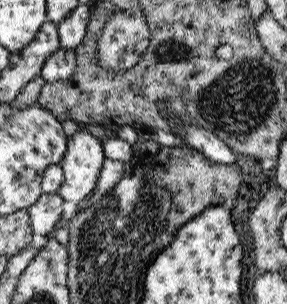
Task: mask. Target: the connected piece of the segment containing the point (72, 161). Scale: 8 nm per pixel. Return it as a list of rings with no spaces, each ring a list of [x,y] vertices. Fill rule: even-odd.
[[[86,131],[74,133],[67,139],[66,152],[59,163],[63,181],[56,193],[63,201],[75,204],[84,201],[96,186],[98,171],[104,160],[99,139]]]

